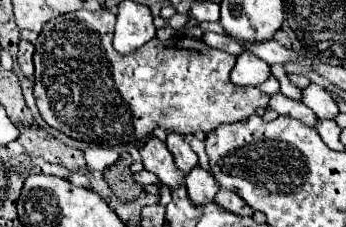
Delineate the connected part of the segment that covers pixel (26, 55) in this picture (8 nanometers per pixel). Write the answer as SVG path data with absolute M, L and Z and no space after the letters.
M25 39L19 41L19 53L17 53L17 61L21 65L21 71L25 73L25 77L33 79L33 45Z

